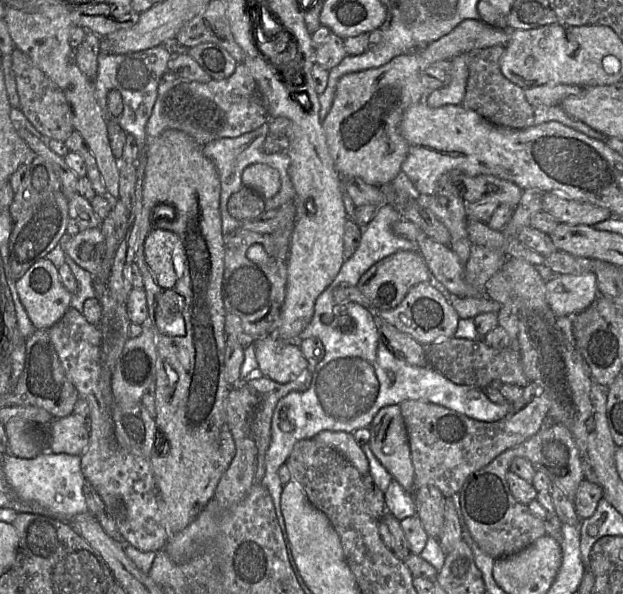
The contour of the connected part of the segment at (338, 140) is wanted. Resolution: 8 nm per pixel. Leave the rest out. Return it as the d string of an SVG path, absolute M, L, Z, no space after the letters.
M465 20L451 33L424 48L399 55L384 66L344 75L337 85L332 107L322 122L328 152L341 178L361 178L367 184L378 188L392 183L401 172L401 165L408 153L408 144L400 132L403 115L410 106L423 101L427 95L427 90L421 82L422 72L434 63L449 61L463 53L496 45L505 46L508 40L508 29L493 27L481 20Z

